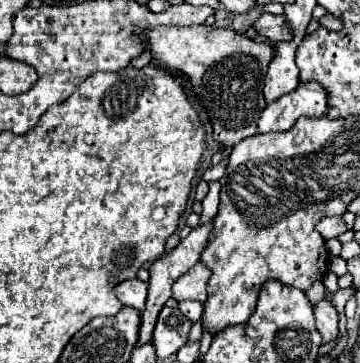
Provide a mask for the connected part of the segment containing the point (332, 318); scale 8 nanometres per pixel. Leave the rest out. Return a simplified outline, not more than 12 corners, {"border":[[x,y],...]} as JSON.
{"border":[[329,299],[313,305],[323,343],[337,337],[339,313]]}

